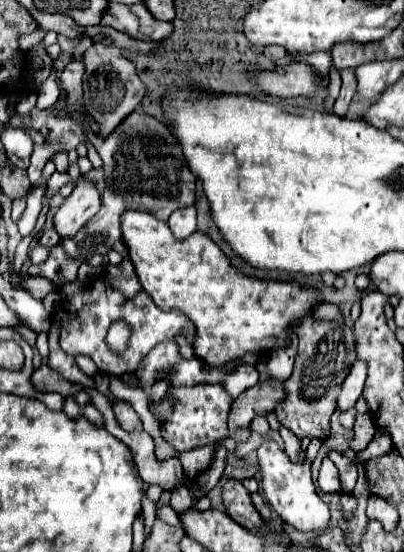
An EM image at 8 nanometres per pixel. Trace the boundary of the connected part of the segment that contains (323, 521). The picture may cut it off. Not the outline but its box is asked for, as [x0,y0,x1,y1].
[258,437,330,533]

